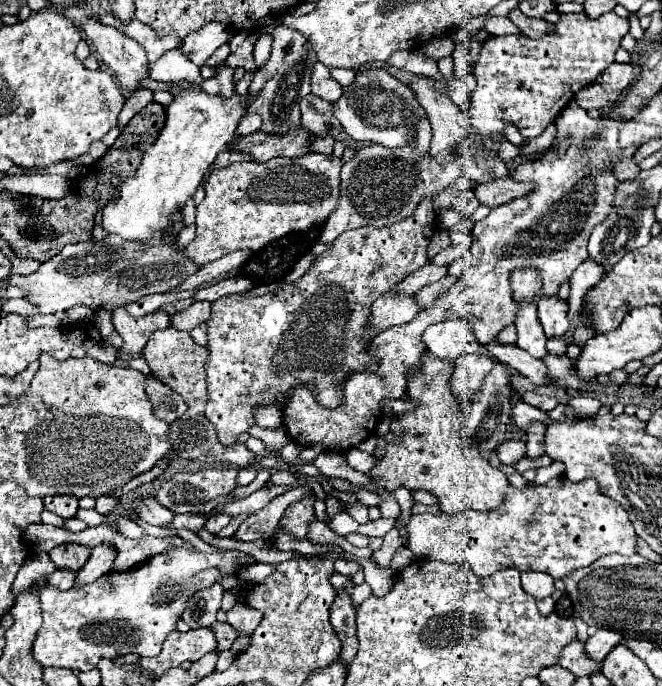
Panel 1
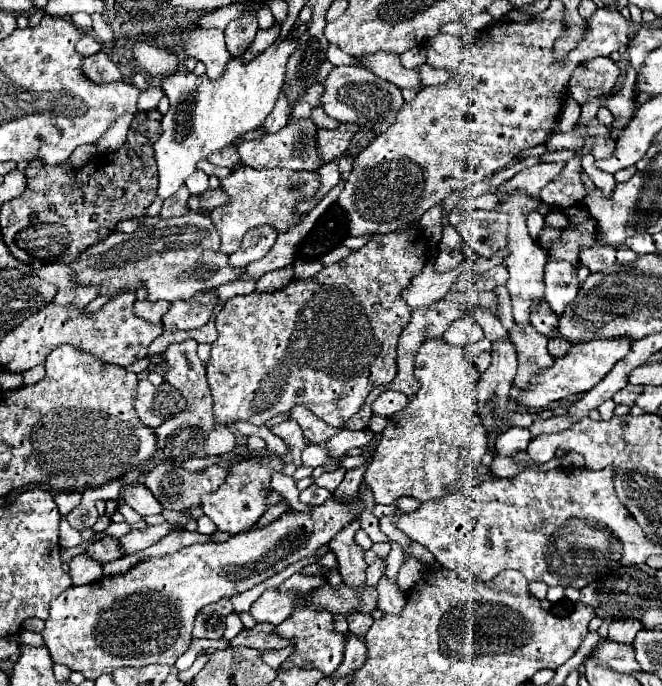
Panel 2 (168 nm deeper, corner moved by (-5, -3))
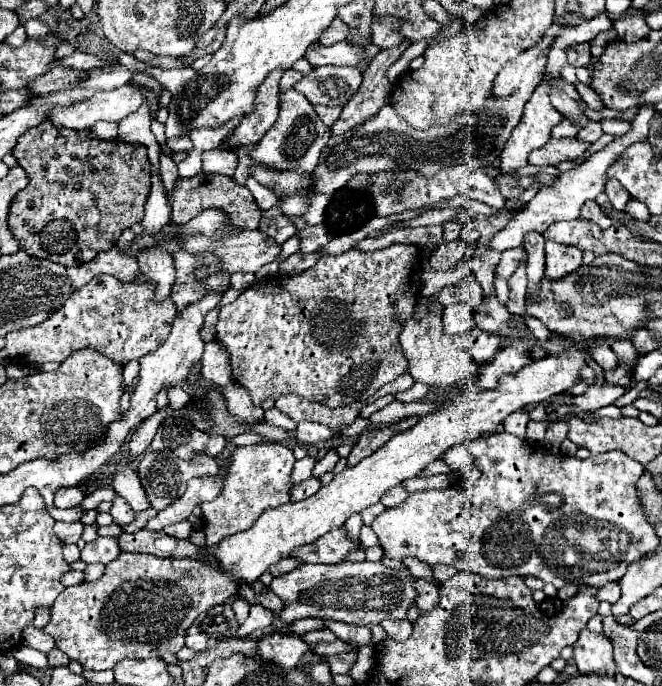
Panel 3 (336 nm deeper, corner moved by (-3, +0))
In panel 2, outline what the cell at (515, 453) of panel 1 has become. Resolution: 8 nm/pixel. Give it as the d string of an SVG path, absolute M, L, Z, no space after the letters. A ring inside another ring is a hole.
M508 428L506 432L502 432L498 436L498 440L496 440L496 452L500 456L516 454L516 452L524 450L530 440L532 440L532 434L528 432L528 428Z

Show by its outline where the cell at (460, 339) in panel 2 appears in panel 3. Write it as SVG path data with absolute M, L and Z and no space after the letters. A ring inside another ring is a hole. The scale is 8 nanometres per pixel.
M466 303L448 305L448 307L444 307L442 323L444 323L444 333L446 333L446 335L466 333L466 331L470 331L470 329L474 327L472 309L470 309Z

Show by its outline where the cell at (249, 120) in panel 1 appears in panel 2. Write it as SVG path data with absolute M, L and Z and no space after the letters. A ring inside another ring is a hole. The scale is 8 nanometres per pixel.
M282 86L280 98L278 98L274 110L270 112L270 116L268 116L266 122L264 122L264 130L266 130L266 132L278 132L280 128L284 128L286 122L288 122L288 118L290 118L290 114L292 114L292 106L290 106L290 102L286 100L286 92L284 92L284 90L286 90L286 86Z

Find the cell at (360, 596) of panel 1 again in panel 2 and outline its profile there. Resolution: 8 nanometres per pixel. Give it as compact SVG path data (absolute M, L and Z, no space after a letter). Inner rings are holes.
M376 558L376 562L368 566L368 572L366 572L366 582L368 582L368 584L376 584L376 582L384 576L384 570L386 570L386 560Z

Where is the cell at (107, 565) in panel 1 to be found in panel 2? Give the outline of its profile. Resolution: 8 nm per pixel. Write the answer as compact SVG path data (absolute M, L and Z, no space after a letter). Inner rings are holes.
M162 522L162 524L156 524L156 526L146 526L142 530L132 530L124 538L120 538L120 546L124 548L126 554L134 554L138 550L144 550L144 548L156 544L160 538L168 536L176 528L180 528L180 526L172 524L172 522Z

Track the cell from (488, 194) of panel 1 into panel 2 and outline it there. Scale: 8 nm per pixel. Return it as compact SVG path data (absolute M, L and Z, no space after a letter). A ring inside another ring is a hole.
M540 162L540 164L532 166L532 168L526 168L522 172L518 172L514 178L504 182L500 186L500 190L496 190L496 192L500 192L502 196L508 196L512 188L522 188L530 196L540 200L540 190L548 182L552 182L560 174L562 168L564 168L564 162Z

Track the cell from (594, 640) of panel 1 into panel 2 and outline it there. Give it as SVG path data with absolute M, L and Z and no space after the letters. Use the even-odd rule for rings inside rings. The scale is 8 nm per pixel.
M626 618L626 620L616 620L610 624L610 632L608 638L612 642L624 642L624 644L632 644L636 632L642 630L642 620L638 618Z

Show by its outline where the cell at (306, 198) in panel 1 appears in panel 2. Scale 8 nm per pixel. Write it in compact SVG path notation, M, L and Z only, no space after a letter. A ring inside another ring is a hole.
M240 168L226 180L222 180L222 190L230 196L230 204L220 206L210 212L212 222L222 234L222 246L220 250L226 254L232 254L240 248L242 236L246 230L270 224L278 232L286 232L292 228L300 214L294 212L294 204L300 198L314 196L318 190L318 174L316 172L294 172L294 170L252 170L252 168Z

